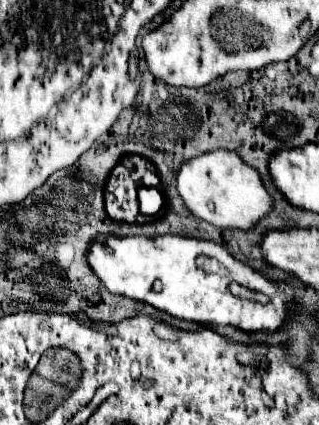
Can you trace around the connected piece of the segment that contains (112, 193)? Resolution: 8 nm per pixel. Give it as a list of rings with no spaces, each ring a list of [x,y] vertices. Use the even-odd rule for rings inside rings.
[[[128,155],[114,167],[108,177],[104,203],[114,221],[120,223],[152,223],[160,215],[142,215],[138,203],[140,187],[160,187],[156,165],[140,155]]]

